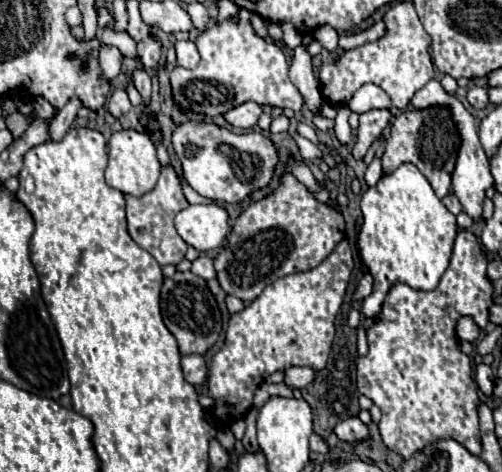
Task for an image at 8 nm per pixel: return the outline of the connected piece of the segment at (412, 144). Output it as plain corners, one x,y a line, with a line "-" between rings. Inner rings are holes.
424,109
424,111
406,111
400,113
392,123
392,137
386,143
386,151
382,155
384,173
392,173
400,163
414,163
422,175
430,181
434,193
442,199
452,191
450,175
456,163
460,137
456,133
456,125
450,119
448,109

